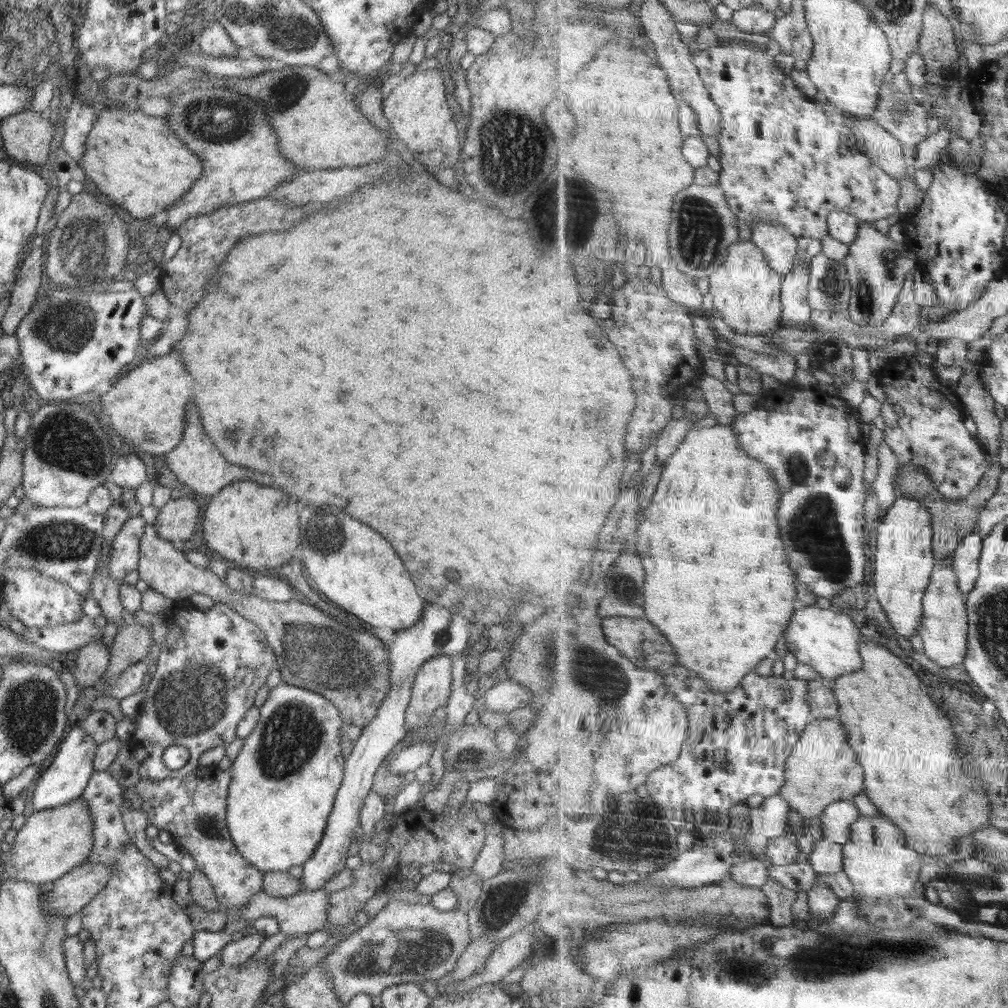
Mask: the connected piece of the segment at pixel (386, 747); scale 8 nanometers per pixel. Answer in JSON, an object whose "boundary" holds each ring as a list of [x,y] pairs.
{"boundary":[[[426,603],[422,610],[422,618],[406,628],[396,632],[394,643],[387,647],[389,652],[390,666],[390,684],[391,689],[388,696],[382,701],[377,715],[362,730],[360,737],[354,742],[352,753],[345,761],[344,776],[340,788],[337,790],[335,801],[328,815],[327,825],[312,856],[302,865],[303,875],[300,878],[302,889],[300,891],[314,891],[324,888],[325,884],[338,875],[346,866],[348,848],[352,840],[358,837],[358,830],[361,828],[359,821],[360,809],[364,804],[364,799],[370,793],[370,787],[374,782],[374,774],[383,760],[392,753],[402,740],[405,738],[407,730],[405,729],[405,714],[408,703],[411,699],[411,688],[414,684],[414,678],[420,670],[420,666],[426,663],[429,658],[449,655],[456,656],[468,646],[471,624],[454,611],[448,611],[438,604]]]}

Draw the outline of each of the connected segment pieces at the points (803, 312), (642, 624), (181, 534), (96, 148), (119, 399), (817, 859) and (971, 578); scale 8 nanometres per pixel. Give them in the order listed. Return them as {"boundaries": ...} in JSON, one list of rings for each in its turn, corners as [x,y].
{"boundaries":[[[[797,258],[796,267],[785,276],[783,283],[783,326],[803,329],[810,324],[813,309],[808,300],[810,286],[810,267],[806,267],[802,258]]],[[[614,616],[604,620],[604,628],[607,639],[638,667],[658,670],[664,663],[674,666],[678,664],[677,648],[664,636],[662,630],[648,619]]],[[[188,496],[170,499],[159,510],[154,524],[156,532],[167,541],[176,538],[184,542],[190,540],[201,517],[201,509],[202,504],[196,504]]],[[[124,106],[106,107],[97,116],[84,143],[80,168],[84,170],[91,190],[106,194],[113,205],[123,207],[130,216],[140,220],[153,219],[154,214],[168,210],[192,188],[203,173],[201,160],[180,142],[165,119],[148,116],[135,107],[130,110]]],[[[172,350],[164,356],[147,358],[119,375],[113,382],[112,390],[100,398],[102,410],[108,414],[110,426],[116,434],[154,456],[165,456],[182,440],[186,420],[184,406],[194,398],[196,382],[186,372],[178,356]]],[[[822,838],[814,844],[811,859],[820,875],[836,874],[845,870],[845,844]]],[[[974,532],[961,542],[961,547],[955,552],[953,565],[961,580],[961,587],[967,594],[976,588],[980,578],[984,545],[985,538]]]]}

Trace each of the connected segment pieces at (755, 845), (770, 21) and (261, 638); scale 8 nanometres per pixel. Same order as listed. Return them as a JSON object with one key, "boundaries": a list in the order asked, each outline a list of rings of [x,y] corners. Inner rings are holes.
{"boundaries":[[[[782,795],[768,797],[761,807],[751,809],[752,825],[746,834],[746,844],[754,851],[755,858],[763,858],[769,844],[779,836],[789,834],[788,820],[793,806]]],[[[756,5],[735,11],[730,20],[738,29],[750,33],[769,34],[780,18],[779,13]]],[[[187,601],[177,603],[174,617],[165,623],[168,628],[165,642],[138,710],[137,730],[128,741],[140,759],[141,776],[151,781],[182,778],[201,765],[202,753],[224,749],[234,742],[238,721],[253,707],[256,692],[266,684],[266,677],[276,667],[275,654],[264,632],[220,601],[210,610],[194,609]],[[172,745],[184,746],[190,752],[189,761],[177,770],[168,769],[162,763],[163,751]]]]}

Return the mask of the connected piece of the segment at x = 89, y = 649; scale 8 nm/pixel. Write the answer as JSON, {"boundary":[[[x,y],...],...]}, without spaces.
{"boundary":[[[92,642],[76,652],[76,667],[73,669],[77,687],[94,686],[104,676],[109,664],[109,651],[102,643]]]}

